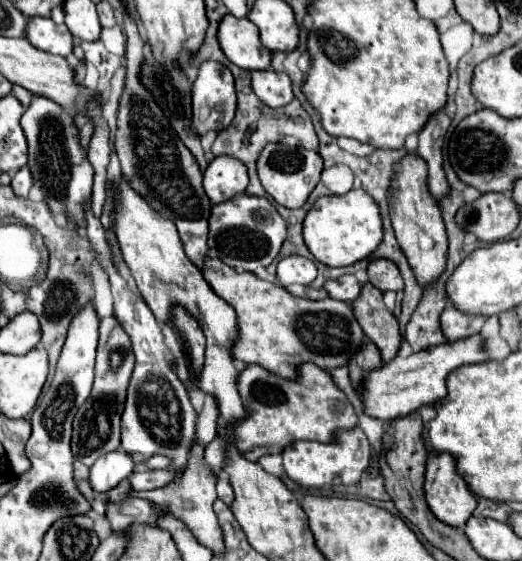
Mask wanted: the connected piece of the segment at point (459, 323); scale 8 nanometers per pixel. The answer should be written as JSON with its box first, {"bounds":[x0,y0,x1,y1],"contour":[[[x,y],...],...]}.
{"bounds":[441,303,485,341],"contour":[[[451,303],[447,305],[447,309],[441,315],[441,327],[443,327],[443,333],[445,333],[445,337],[449,341],[465,339],[469,335],[479,333],[483,323],[485,323],[485,317],[463,313],[455,305],[451,305]]]}

